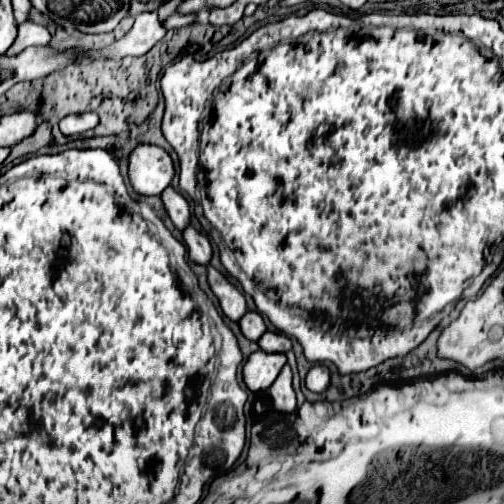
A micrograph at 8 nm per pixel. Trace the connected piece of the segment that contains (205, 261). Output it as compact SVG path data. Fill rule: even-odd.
M189 226L183 232L185 244L189 246L189 258L201 266L209 266L211 258L213 258L213 246L209 242L207 236L203 236L201 232L197 232L193 226Z

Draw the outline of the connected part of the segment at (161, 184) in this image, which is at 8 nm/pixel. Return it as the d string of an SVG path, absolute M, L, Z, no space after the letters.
M139 144L129 156L129 180L135 192L143 196L161 196L171 186L175 166L171 156L151 144Z

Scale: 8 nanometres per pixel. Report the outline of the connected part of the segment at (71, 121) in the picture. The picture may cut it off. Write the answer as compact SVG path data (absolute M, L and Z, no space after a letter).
M85 112L85 114L73 114L73 116L65 116L59 122L59 128L65 136L73 136L73 134L81 134L87 130L93 130L99 124L99 116L93 112Z

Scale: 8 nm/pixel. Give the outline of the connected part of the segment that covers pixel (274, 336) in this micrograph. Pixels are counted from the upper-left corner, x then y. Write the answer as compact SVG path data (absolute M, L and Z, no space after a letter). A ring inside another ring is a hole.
M267 332L267 336L261 336L259 346L265 352L281 352L281 354L285 354L293 348L291 340L285 334L279 334L279 332Z

